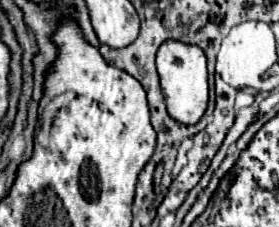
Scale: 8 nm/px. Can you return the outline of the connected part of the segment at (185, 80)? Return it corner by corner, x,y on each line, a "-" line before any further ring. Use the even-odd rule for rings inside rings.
166,40
156,52
156,68
168,114
180,124
196,124
208,108
208,70
204,50
180,40

